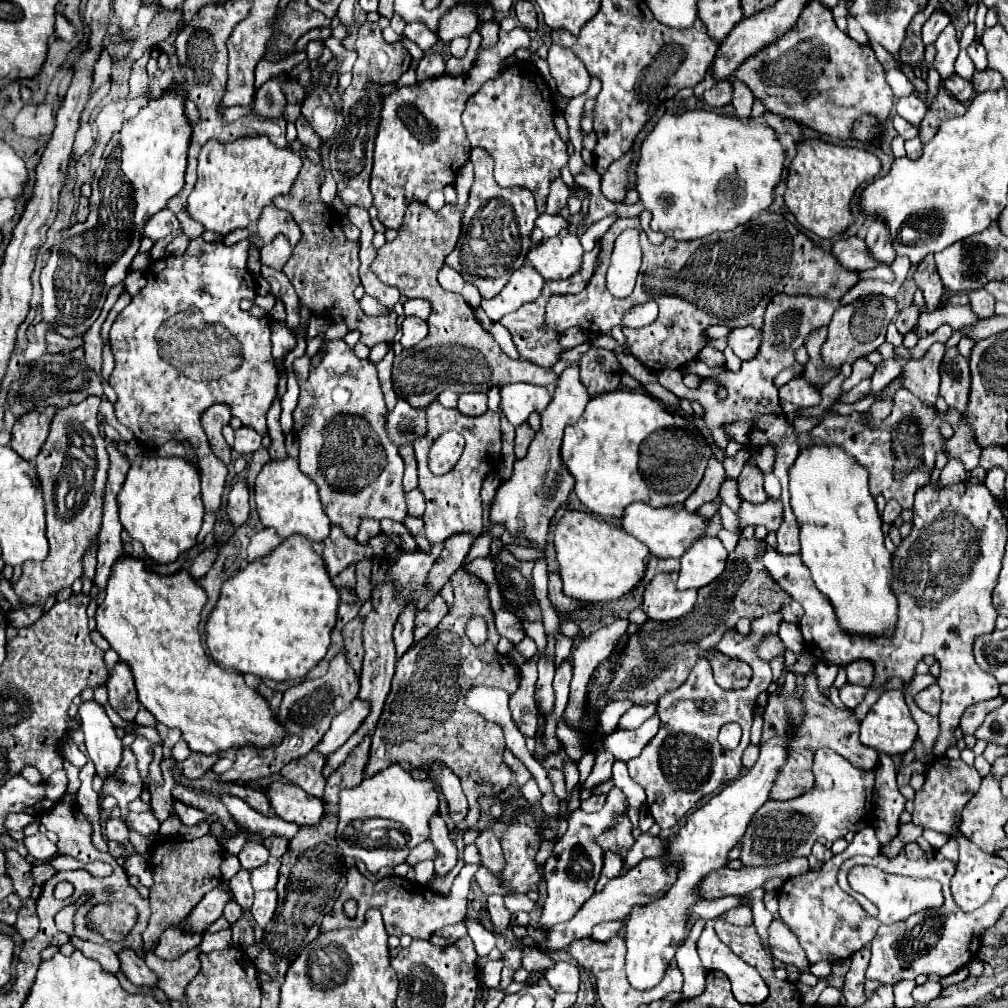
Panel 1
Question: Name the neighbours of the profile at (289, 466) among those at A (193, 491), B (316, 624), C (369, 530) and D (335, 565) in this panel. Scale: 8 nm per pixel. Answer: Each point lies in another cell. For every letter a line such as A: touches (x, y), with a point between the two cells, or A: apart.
A: apart
B: touches (298, 533)
C: apart
D: touches (328, 533)

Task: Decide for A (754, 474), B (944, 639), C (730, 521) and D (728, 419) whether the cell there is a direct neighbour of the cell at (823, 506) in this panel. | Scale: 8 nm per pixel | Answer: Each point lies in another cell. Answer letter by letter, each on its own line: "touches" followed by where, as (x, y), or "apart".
A: apart
B: touches (833, 606)
C: apart
D: touches (790, 505)

